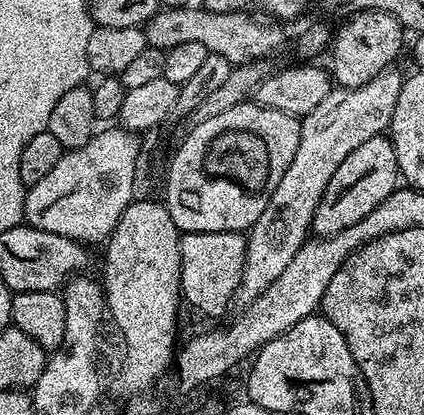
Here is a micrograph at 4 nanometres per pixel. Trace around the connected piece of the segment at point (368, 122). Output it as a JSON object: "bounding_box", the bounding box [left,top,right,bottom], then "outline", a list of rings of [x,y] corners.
{"bounding_box":[237,69,404,305],"outline":[[[388,69],[377,73],[373,81],[365,81],[365,85],[360,87],[340,87],[336,86],[313,109],[313,113],[302,116],[299,124],[299,140],[297,141],[297,153],[293,153],[293,161],[289,161],[289,169],[285,169],[285,174],[281,176],[281,182],[277,189],[273,189],[273,197],[269,197],[269,205],[265,205],[265,213],[257,217],[257,221],[246,232],[247,248],[245,249],[245,269],[241,273],[241,285],[237,296],[240,304],[246,305],[252,303],[277,277],[281,277],[282,271],[289,266],[289,261],[301,249],[301,245],[306,243],[312,234],[311,226],[313,217],[317,213],[317,205],[325,193],[325,185],[329,185],[329,177],[337,173],[337,168],[341,166],[341,161],[353,153],[353,149],[359,148],[363,142],[369,141],[369,137],[377,137],[384,134],[391,126],[393,109],[397,109],[397,96],[401,94],[401,85],[403,84],[404,72]]]}

